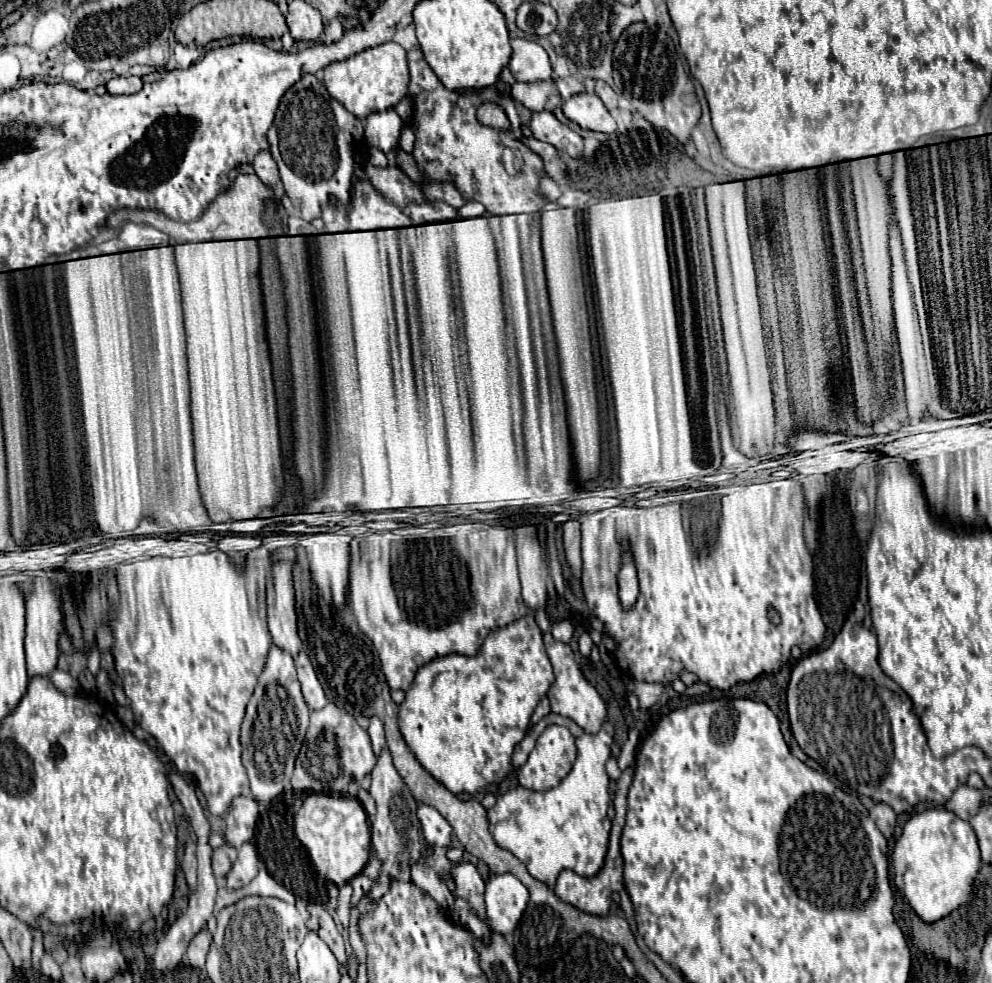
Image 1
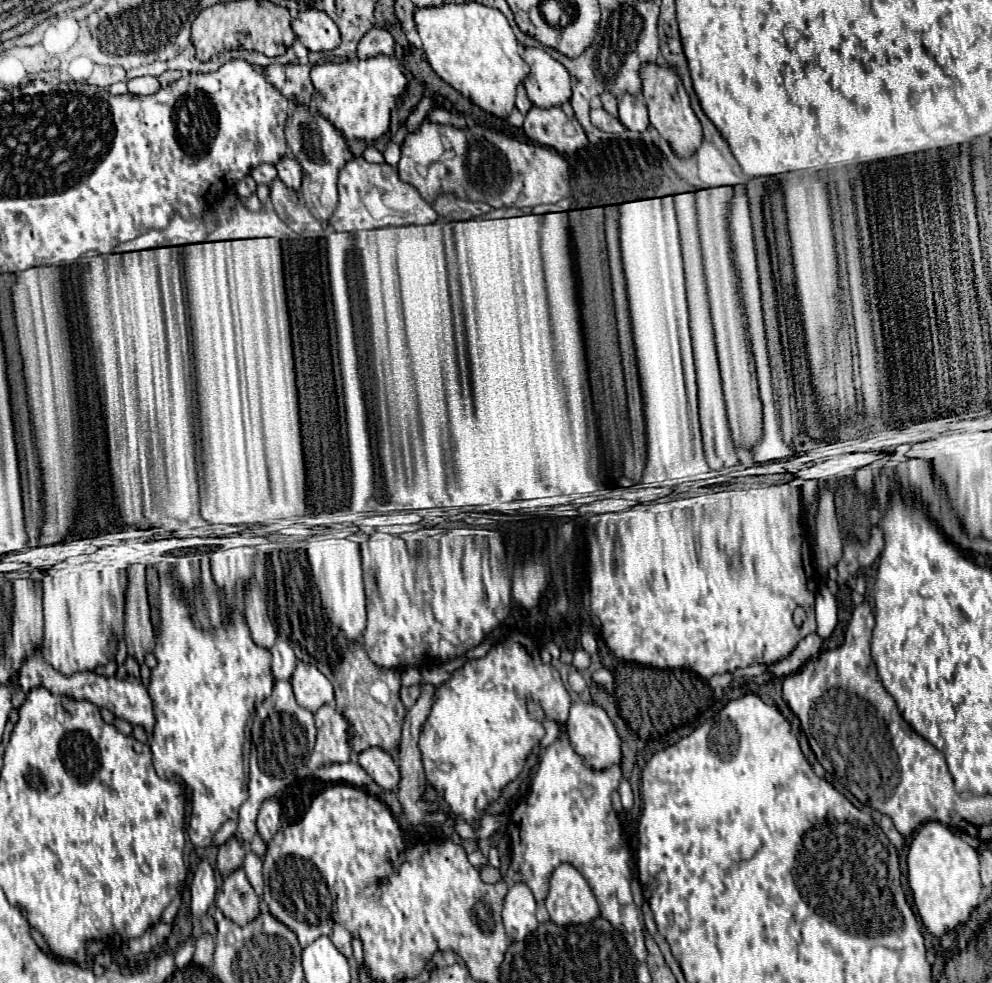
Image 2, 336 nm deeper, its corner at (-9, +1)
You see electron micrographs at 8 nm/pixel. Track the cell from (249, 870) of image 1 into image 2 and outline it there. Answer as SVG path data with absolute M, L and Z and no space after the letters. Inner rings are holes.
M276 799L266 801L260 807L256 827L258 827L258 833L260 833L264 843L270 843L272 837L278 833L278 829L280 829L280 805Z

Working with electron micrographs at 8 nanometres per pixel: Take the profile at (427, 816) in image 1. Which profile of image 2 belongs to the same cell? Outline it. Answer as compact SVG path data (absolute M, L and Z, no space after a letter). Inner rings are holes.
M368 749L358 755L358 763L366 769L366 773L386 791L398 793L398 783L400 783L400 769L388 757L388 753L380 749Z

